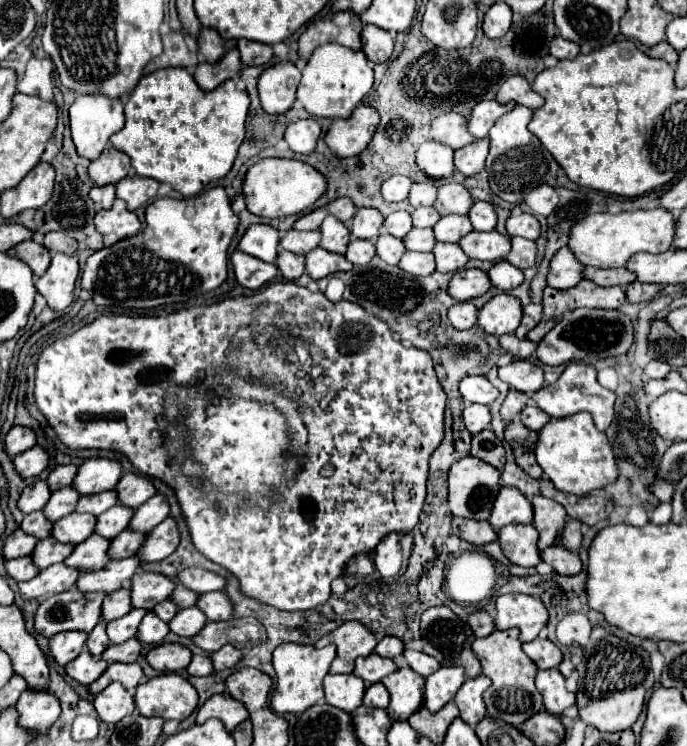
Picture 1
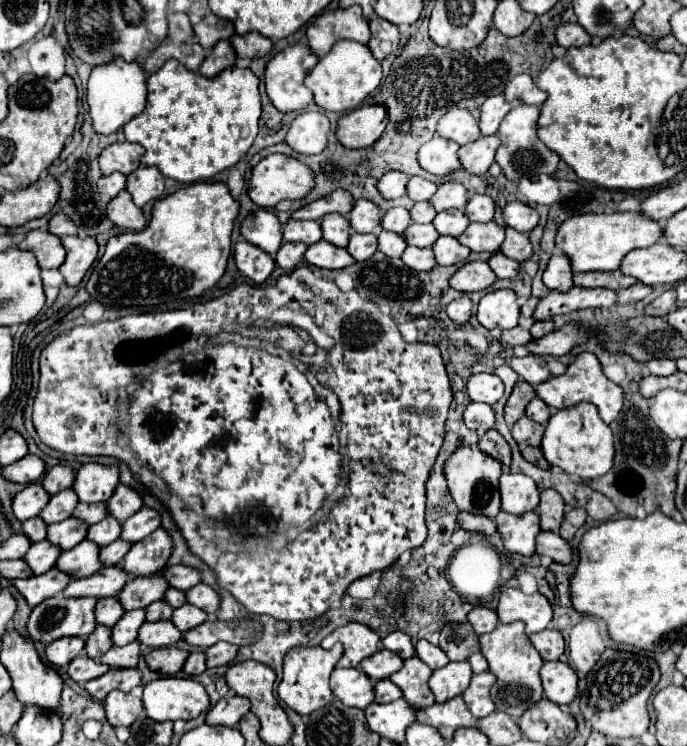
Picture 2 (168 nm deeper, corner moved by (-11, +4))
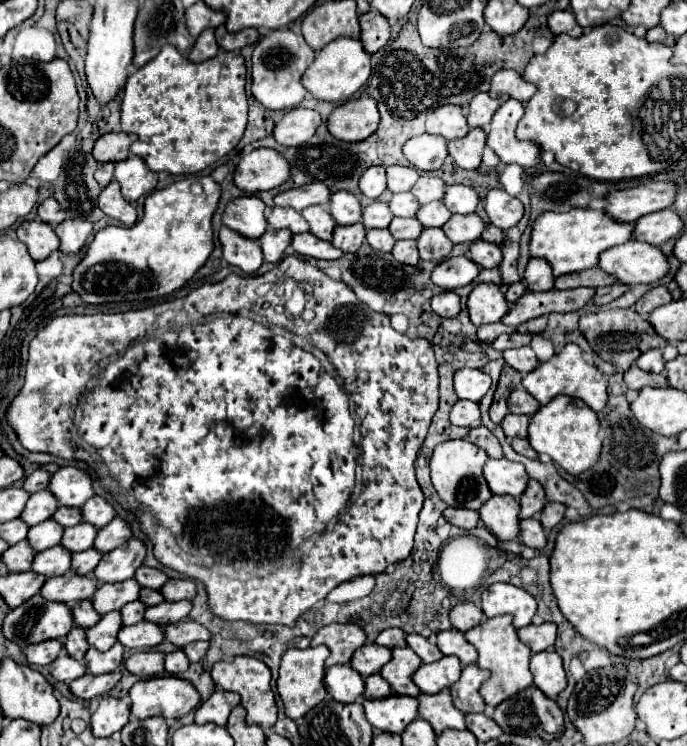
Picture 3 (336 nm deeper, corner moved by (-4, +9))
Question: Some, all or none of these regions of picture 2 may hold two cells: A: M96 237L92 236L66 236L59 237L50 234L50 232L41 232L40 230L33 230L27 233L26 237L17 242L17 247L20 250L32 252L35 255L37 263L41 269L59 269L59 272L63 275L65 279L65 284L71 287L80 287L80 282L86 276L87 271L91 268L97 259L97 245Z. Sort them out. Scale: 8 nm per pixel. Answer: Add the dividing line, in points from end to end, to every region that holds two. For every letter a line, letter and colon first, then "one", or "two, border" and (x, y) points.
A: two, border (60, 238), (60, 243), (65, 250), (65, 257), (59, 268)

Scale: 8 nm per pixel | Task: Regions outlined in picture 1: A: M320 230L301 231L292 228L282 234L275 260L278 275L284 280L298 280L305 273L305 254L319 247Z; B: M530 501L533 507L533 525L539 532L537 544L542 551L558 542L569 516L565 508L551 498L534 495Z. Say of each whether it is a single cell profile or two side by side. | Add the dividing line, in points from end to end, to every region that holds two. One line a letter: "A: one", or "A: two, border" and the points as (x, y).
A: two, border (279, 247), (281, 246), (294, 253), (304, 255)
B: one

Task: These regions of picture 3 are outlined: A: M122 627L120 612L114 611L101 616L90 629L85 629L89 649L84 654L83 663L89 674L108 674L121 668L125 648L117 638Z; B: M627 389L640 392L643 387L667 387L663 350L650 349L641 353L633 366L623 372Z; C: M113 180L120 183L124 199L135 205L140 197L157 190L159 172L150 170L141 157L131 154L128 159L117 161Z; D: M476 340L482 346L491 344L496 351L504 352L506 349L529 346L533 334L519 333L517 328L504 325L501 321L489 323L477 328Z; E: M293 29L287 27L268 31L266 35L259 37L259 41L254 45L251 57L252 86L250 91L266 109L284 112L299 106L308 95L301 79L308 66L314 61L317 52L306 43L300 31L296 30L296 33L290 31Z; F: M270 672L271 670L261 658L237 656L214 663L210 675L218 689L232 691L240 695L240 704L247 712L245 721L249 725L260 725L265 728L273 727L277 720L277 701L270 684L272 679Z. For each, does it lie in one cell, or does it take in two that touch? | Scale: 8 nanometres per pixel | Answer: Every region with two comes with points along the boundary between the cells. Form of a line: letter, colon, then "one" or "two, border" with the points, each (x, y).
A: two, border (116, 641), (103, 651), (91, 646), (89, 647)
B: two, border (634, 365), (649, 372), (662, 372), (664, 374)
C: one
D: two, border (517, 330), (500, 334), (490, 343)
E: one
F: one

